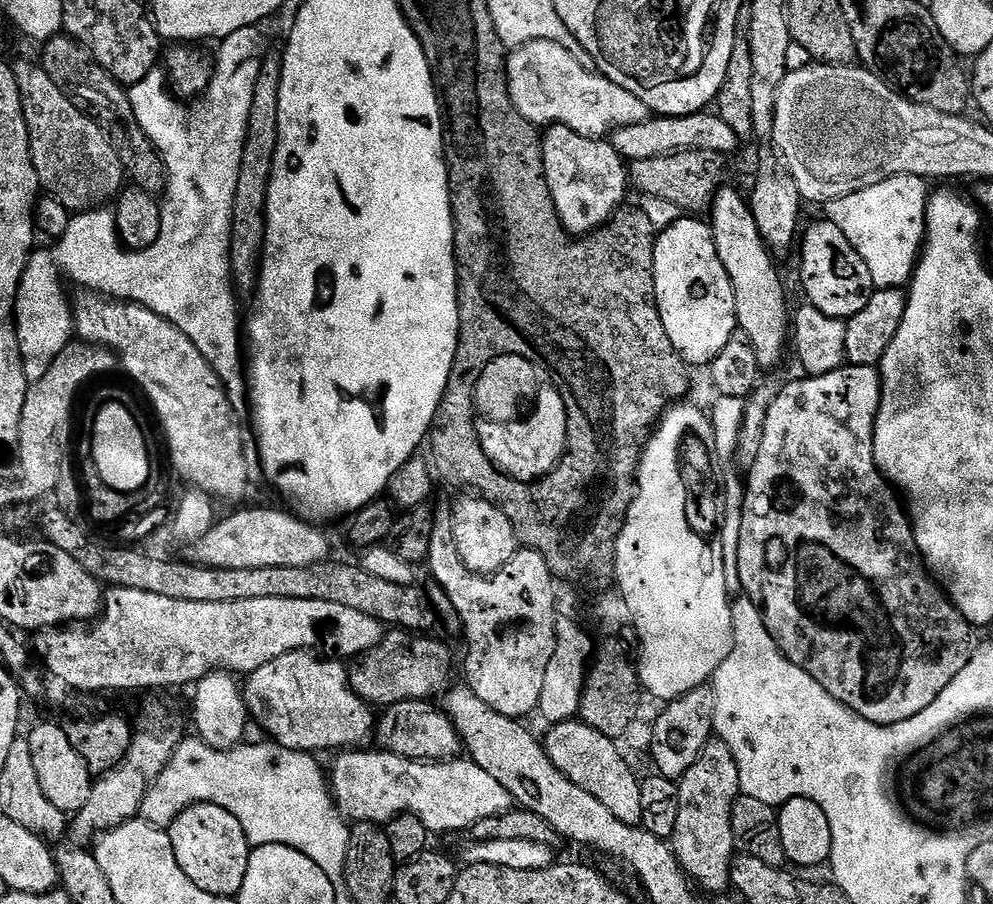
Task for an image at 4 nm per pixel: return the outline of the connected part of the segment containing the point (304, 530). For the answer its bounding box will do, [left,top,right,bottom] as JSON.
[199,508,329,570]

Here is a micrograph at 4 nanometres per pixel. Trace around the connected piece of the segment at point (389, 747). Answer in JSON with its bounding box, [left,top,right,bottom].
[374,700,461,762]

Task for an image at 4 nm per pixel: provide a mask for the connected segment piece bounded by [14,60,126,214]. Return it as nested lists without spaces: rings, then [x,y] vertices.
[[[15,61],[14,71],[30,138],[30,154],[41,189],[73,214],[99,209],[107,205],[104,204],[107,200],[115,201],[125,187],[126,169],[110,137],[62,94],[39,63]]]

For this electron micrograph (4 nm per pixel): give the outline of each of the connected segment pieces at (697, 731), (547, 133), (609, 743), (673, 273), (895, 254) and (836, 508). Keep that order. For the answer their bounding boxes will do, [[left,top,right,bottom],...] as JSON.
[[652,683,716,781],[542,124,630,236],[542,718,643,826],[654,218,738,366],[826,176,930,289],[738,364,974,724]]

